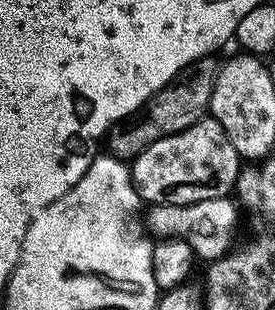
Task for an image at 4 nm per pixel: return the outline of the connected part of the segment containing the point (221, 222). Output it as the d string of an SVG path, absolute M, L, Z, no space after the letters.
M233 198L209 199L208 201L196 201L192 205L160 205L153 204L146 215L146 227L151 231L151 236L158 239L179 239L189 245L199 260L213 261L222 258L231 250L234 239L234 226L240 223L240 211Z

